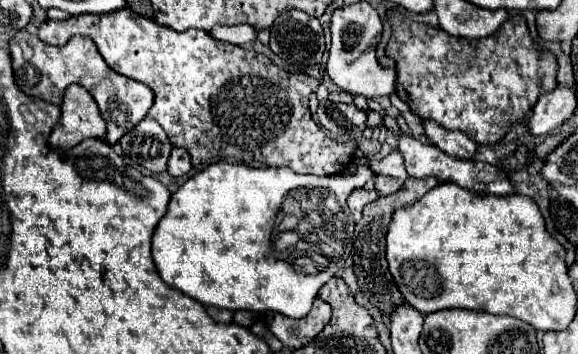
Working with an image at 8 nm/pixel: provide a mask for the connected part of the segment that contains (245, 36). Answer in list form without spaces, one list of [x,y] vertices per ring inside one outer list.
[[[237,24],[237,26],[225,26],[225,28],[213,28],[209,30],[209,34],[217,40],[223,40],[223,42],[231,42],[231,44],[247,44],[247,42],[253,42],[257,40],[257,34],[259,30],[255,26],[249,26],[249,24]]]

